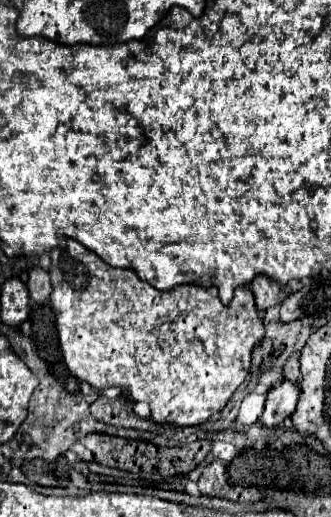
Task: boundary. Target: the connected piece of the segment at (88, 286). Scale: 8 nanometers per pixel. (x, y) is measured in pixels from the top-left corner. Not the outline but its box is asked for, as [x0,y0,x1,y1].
[49,238,265,426]

